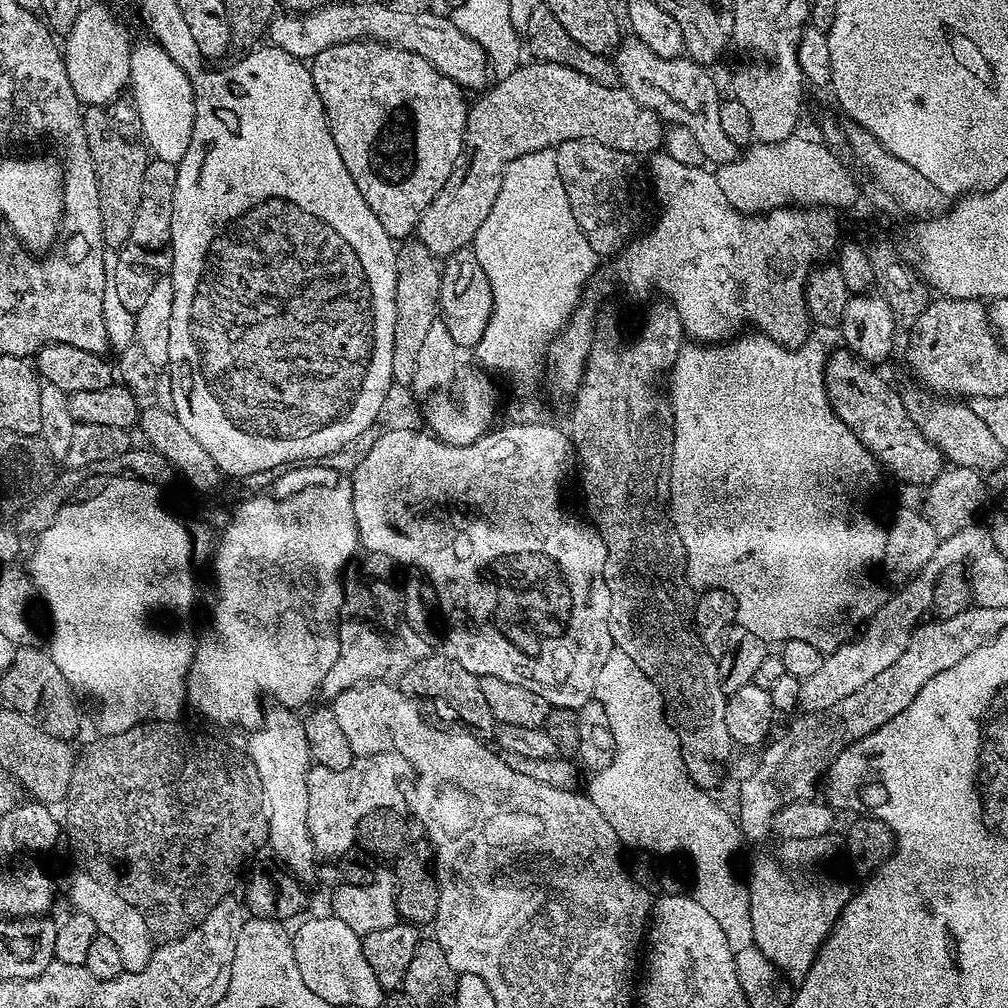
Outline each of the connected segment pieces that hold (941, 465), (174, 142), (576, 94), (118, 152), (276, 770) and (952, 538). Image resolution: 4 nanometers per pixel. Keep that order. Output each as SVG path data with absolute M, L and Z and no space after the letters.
M847 346L839 347L829 351L824 361L824 385L834 412L898 481L915 486L932 484L946 467L938 446L927 440L910 414L906 414L903 395L892 392L891 386L876 373L879 371L855 356Z
M137 43L130 58L130 95L140 112L138 128L144 131L143 139L155 159L177 165L190 146L190 134L194 130L194 80L185 68L178 66L178 62L170 58L170 54L166 54L166 50L162 50L160 44L147 43Z
M545 60L531 63L521 63L510 75L500 76L496 88L494 84L483 94L477 95L480 97L476 101L471 101L464 136L464 154L454 166L450 178L446 178L446 186L434 194L434 202L426 206L422 218L416 223L415 239L437 258L446 258L473 243L478 228L486 221L487 214L493 209L495 199L502 190L504 171L515 159L529 152L536 149L555 150L562 142L571 140L597 140L602 142L602 146L629 152L637 158L661 151L666 131L665 121L654 110L642 106L642 102L638 102L638 98L634 98L623 86L602 86L586 78L586 74L570 70L570 66L558 66Z
M100 106L83 109L86 146L96 163L98 190L102 202L102 226L104 242L109 249L116 250L132 239L134 218L138 218L138 208L142 202L142 178L146 178L146 166L150 152L143 143L135 144L127 140L125 133L117 127L109 113Z
M283 706L273 707L273 712L263 717L262 726L255 729L256 732L248 740L248 745L246 745L246 751L249 756L252 757L254 766L258 770L258 776L262 778L262 788L264 790L264 801L268 810L268 844L270 848L276 851L275 859L279 861L283 867L287 868L288 871L293 872L295 875L298 872L318 872L318 850L314 846L314 842L310 836L310 826L308 825L308 811L310 810L310 794L308 793L308 770L313 767L314 761L312 759L312 751L310 746L306 742L306 730L304 729L301 717L296 717L297 713L295 711L289 710Z
M979 526L963 528L958 530L958 534L943 537L926 566L923 566L908 583L897 587L896 593L889 600L887 597L880 607L868 617L863 625L864 633L854 637L853 640L846 641L841 648L834 649L832 653L829 651L824 657L822 666L802 681L799 711L804 714L824 712L830 706L842 702L842 698L854 693L854 690L861 690L866 682L870 682L876 675L882 674L882 670L886 670L886 666L894 666L894 662L898 662L898 658L902 658L906 646L910 646L912 633L932 612L934 586L940 575L946 570L950 570L950 566L964 564L965 561L981 551L985 544L986 532L983 527L980 529Z

